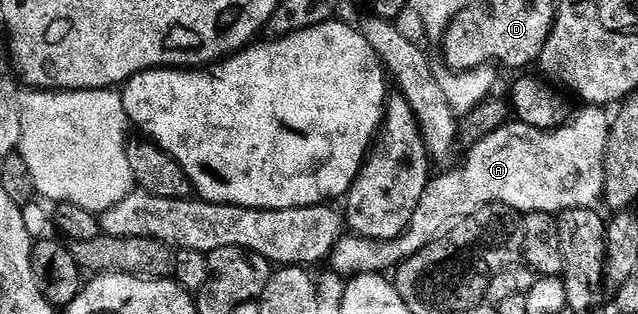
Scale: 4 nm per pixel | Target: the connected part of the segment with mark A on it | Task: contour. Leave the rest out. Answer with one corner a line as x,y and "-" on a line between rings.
582,106
582,109
579,112
577,109
561,128
552,128
549,132
521,122
503,124
501,128
497,128
473,145
467,151
470,153
467,154
466,161
459,168
454,168
443,176
435,175
431,179
420,198
420,206
416,206
416,214
412,214
412,222
399,236
391,240
373,240
353,234
343,235
328,257
329,267
345,278
366,273
389,273
408,258
412,258
412,254
424,250
424,246
430,245
451,224
489,204
503,204
523,214
557,214
569,208
594,208
597,200
599,203
604,196
604,162
612,123
611,117
606,117
606,112
607,109
602,106

